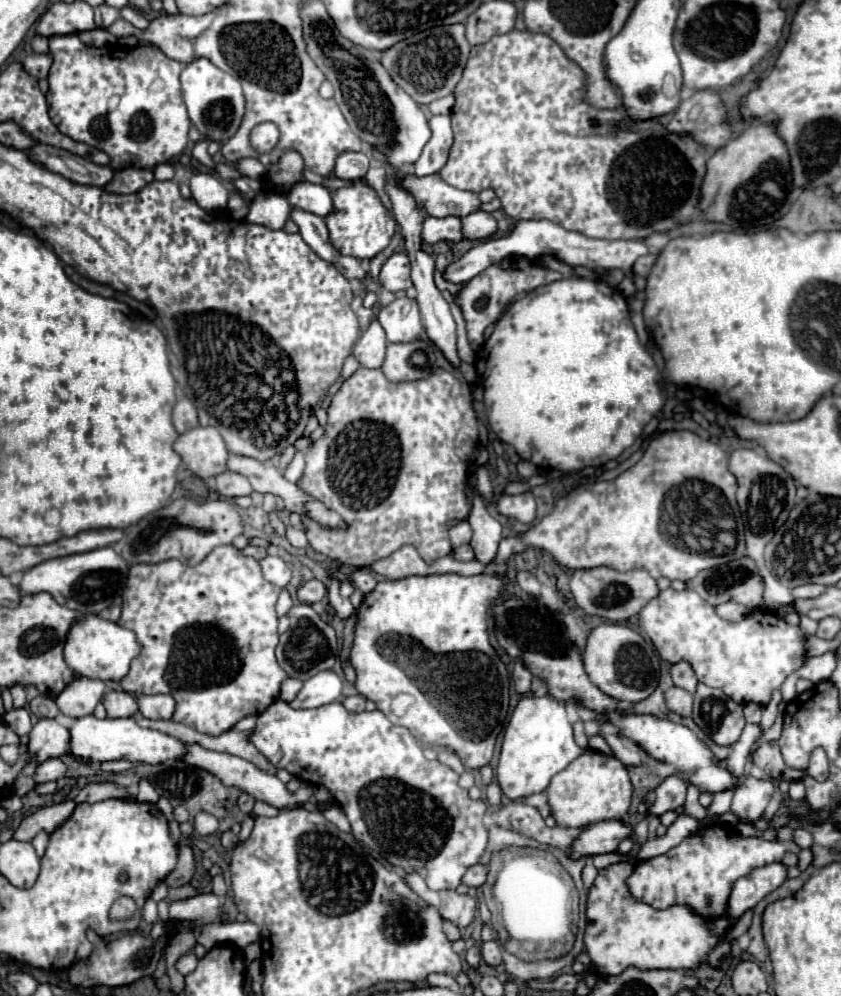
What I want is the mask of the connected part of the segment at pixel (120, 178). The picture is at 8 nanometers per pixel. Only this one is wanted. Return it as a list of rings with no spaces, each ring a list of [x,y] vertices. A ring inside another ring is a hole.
[[[125,168],[125,170],[117,172],[117,176],[107,184],[107,190],[117,192],[117,194],[131,194],[131,192],[141,190],[151,180],[153,180],[153,174],[149,170]]]

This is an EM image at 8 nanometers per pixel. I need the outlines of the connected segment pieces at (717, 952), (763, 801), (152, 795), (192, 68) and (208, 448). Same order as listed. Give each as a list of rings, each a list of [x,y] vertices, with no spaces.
[[[727,940],[719,942],[719,944],[717,944],[717,948],[715,948],[715,950],[709,954],[707,962],[709,962],[709,964],[717,964],[717,962],[719,962],[719,960],[721,960],[721,958],[723,958],[727,952],[729,952],[729,948],[731,948],[731,944],[729,944]]]
[[[745,776],[735,788],[735,798],[732,799],[730,811],[745,822],[755,822],[763,814],[773,794],[775,794],[773,782]]]
[[[141,780],[141,782],[139,782],[137,800],[139,800],[139,802],[151,802],[151,804],[155,804],[155,802],[159,800],[159,794],[153,790],[153,786],[151,786],[147,780]]]
[[[199,58],[185,66],[181,74],[181,86],[183,86],[183,100],[187,104],[189,118],[203,136],[207,136],[209,140],[225,142],[237,132],[245,114],[245,98],[237,78],[219,70],[209,60]]]
[[[197,426],[181,434],[175,442],[175,452],[183,458],[183,464],[199,474],[199,478],[219,476],[227,470],[229,452],[217,428]]]

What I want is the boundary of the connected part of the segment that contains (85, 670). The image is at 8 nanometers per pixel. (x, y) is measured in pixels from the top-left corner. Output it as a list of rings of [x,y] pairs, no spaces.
[[[87,614],[81,618],[81,622],[77,622],[67,636],[67,644],[65,644],[65,662],[79,674],[85,678],[99,678],[103,682],[113,680],[119,682],[127,676],[129,666],[133,662],[133,658],[139,654],[141,646],[135,638],[135,634],[115,622],[103,620],[97,614]]]

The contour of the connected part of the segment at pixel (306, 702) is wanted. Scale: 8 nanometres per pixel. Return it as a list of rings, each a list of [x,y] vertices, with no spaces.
[[[325,670],[303,684],[301,692],[291,702],[291,706],[293,708],[319,708],[319,706],[335,702],[341,696],[341,690],[343,690],[341,678],[333,670]]]

